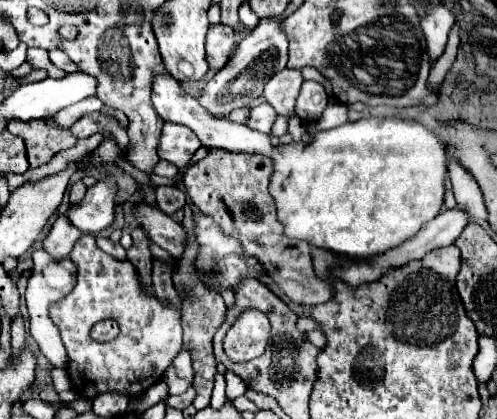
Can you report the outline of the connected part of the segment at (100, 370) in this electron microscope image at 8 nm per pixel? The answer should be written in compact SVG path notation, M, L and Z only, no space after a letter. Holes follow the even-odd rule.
M90 234L80 236L80 240L74 244L74 248L70 252L70 258L78 270L76 286L70 294L66 294L56 304L52 304L48 308L48 312L50 312L52 322L60 328L60 336L62 336L66 354L70 358L66 372L70 376L74 390L84 400L94 400L96 396L100 396L104 392L118 392L118 394L126 394L128 398L136 398L136 396L144 394L152 384L158 382L158 378L162 378L168 364L172 364L176 354L182 350L180 312L176 312L174 308L164 308L156 296L148 296L140 286L136 268L132 268L132 264L128 264L128 260L116 260L110 254L102 252L96 246L94 236L90 236ZM96 318L116 320L120 326L120 334L110 342L92 340L90 330L96 324Z

